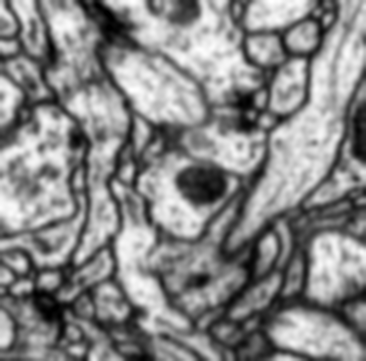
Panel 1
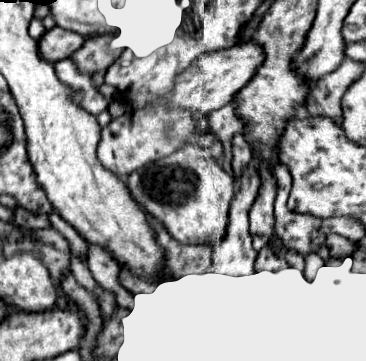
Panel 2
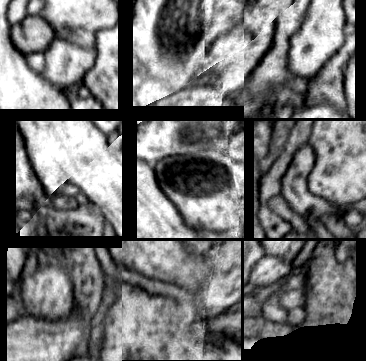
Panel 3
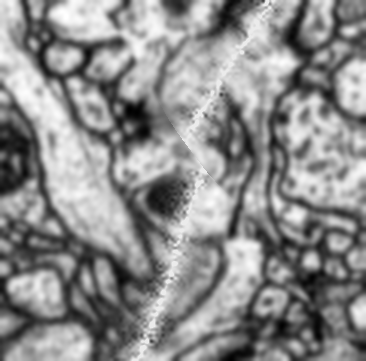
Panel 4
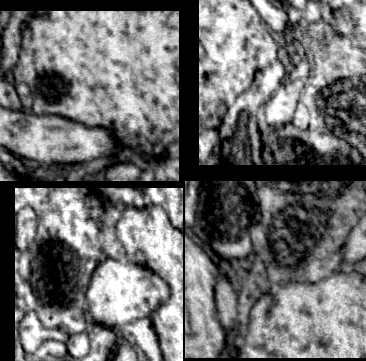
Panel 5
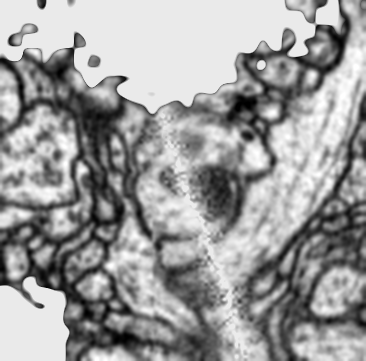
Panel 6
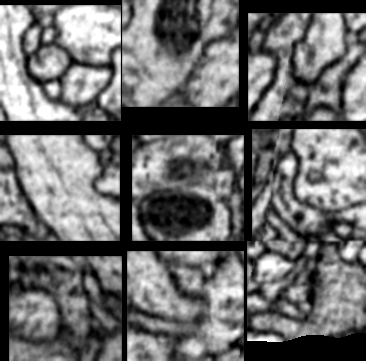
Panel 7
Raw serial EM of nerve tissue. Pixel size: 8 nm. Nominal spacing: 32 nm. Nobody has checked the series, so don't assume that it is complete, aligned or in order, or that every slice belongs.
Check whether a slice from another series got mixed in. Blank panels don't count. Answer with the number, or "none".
5

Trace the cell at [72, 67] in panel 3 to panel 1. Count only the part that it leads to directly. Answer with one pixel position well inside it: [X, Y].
[267, 50]

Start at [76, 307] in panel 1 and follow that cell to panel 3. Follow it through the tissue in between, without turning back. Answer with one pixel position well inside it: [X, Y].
[296, 299]

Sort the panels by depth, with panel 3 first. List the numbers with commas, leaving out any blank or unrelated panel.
3, 7, 6, 2, 4, 1

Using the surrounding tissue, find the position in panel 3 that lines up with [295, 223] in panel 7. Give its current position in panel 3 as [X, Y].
[306, 215]

